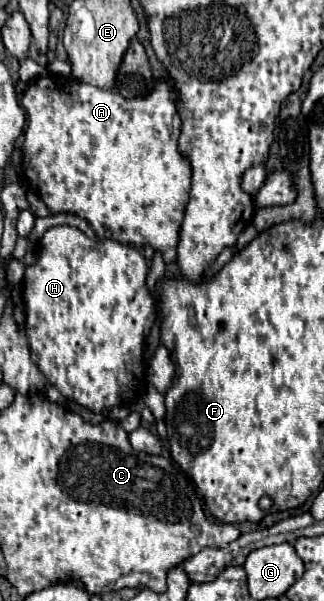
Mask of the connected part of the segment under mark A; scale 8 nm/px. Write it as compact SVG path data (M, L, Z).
M43 74L37 80L33 80L33 84L27 88L21 104L23 104L23 108L27 112L27 120L29 120L27 128L25 128L23 142L22 167L24 176L29 182L30 188L43 198L47 208L53 214L73 212L73 214L89 220L89 224L95 228L95 232L101 240L113 238L113 240L123 242L123 244L151 246L155 252L159 252L163 256L165 264L171 264L177 256L177 230L181 230L181 218L185 214L185 202L189 200L189 186L191 186L189 158L185 154L181 154L179 146L177 146L177 140L181 136L181 114L179 114L179 94L177 94L171 78L163 76L163 78L155 80L155 86L147 96L124 98L115 90L97 88L97 86L91 86L85 82L73 84L71 78L59 78L59 76Z

